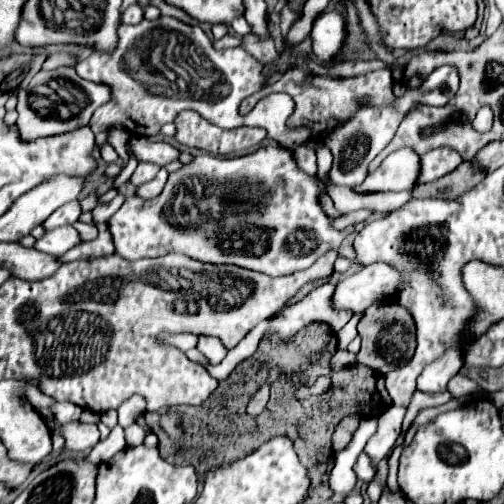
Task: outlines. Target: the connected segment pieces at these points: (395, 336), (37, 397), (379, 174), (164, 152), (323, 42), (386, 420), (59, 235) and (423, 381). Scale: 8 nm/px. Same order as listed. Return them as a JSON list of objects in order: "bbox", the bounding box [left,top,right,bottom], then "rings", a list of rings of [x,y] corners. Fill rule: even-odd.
[{"bbox":[358,302,416,374],"rings":[[[378,302],[364,312],[364,316],[358,322],[358,334],[362,338],[362,350],[358,354],[358,362],[380,374],[388,374],[388,370],[406,364],[416,348],[416,338],[414,338],[416,328],[412,316],[408,314],[408,310],[396,308],[394,304],[388,302]]]},{"bbox":[26,384,55,411],"rings":[[[28,384],[26,387],[26,397],[35,407],[44,408],[51,411],[55,400],[45,394],[43,394],[37,386]]]},{"bbox":[358,148,420,192],"rings":[[[400,148],[392,152],[382,166],[368,174],[358,186],[358,192],[388,192],[388,190],[412,190],[420,178],[420,156],[412,148]]]},{"bbox":[130,136,180,166],"rings":[[[132,136],[130,146],[140,162],[156,162],[160,166],[166,166],[170,162],[176,162],[180,158],[180,150],[162,142],[162,140],[146,140]]]},{"bbox":[312,10,348,64],"rings":[[[340,10],[320,14],[312,24],[312,52],[320,64],[330,64],[344,48],[348,36],[346,20]]]},{"bbox":[364,404,406,464],"rings":[[[392,404],[386,412],[380,414],[380,424],[378,424],[378,432],[368,440],[364,452],[368,452],[368,456],[378,464],[396,444],[400,432],[402,432],[402,424],[406,414],[406,407]]]},{"bbox":[36,226,80,256],"rings":[[[60,226],[56,230],[46,230],[40,240],[36,240],[36,250],[44,250],[48,254],[62,256],[70,248],[74,248],[80,242],[78,232],[72,226]]]},{"bbox":[418,348,462,394],"rings":[[[452,348],[444,354],[444,358],[438,358],[426,366],[418,377],[418,390],[428,394],[438,394],[448,390],[448,382],[458,374],[462,368],[462,352],[458,348]]]}]

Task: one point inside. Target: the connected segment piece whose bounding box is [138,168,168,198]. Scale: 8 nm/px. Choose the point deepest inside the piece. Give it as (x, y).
(150, 189)

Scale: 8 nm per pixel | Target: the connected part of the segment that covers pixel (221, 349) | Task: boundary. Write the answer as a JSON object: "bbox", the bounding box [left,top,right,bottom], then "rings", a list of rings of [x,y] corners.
{"bbox":[198,336,228,364],"rings":[[[200,336],[198,340],[198,350],[210,360],[210,364],[222,362],[222,358],[228,354],[226,346],[220,342],[220,338],[214,336]]]}

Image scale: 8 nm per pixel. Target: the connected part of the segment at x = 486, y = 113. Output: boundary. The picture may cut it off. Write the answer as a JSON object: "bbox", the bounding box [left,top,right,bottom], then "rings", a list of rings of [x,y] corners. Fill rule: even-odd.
{"bbox":[472,106,494,133],"rings":[[[484,106],[478,111],[475,119],[472,121],[472,126],[476,131],[483,133],[492,128],[493,122],[494,115],[492,109],[489,106]]]}

